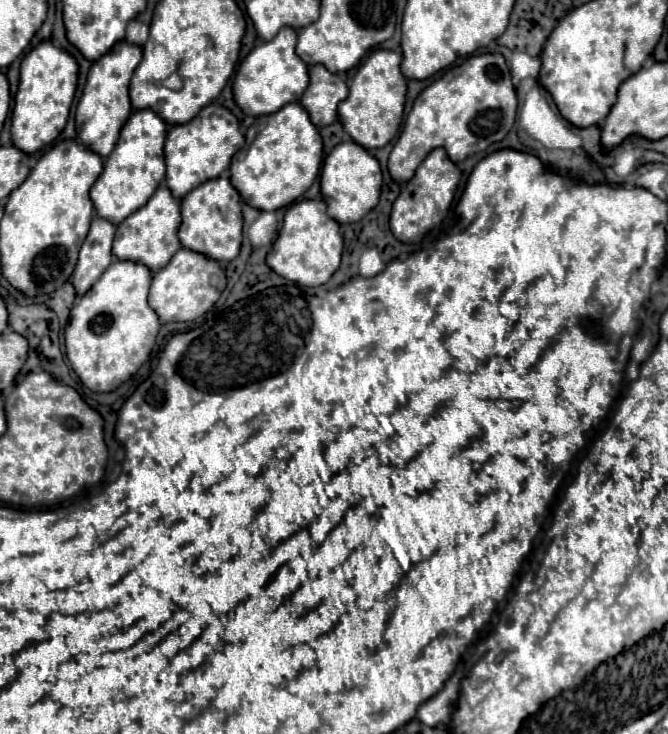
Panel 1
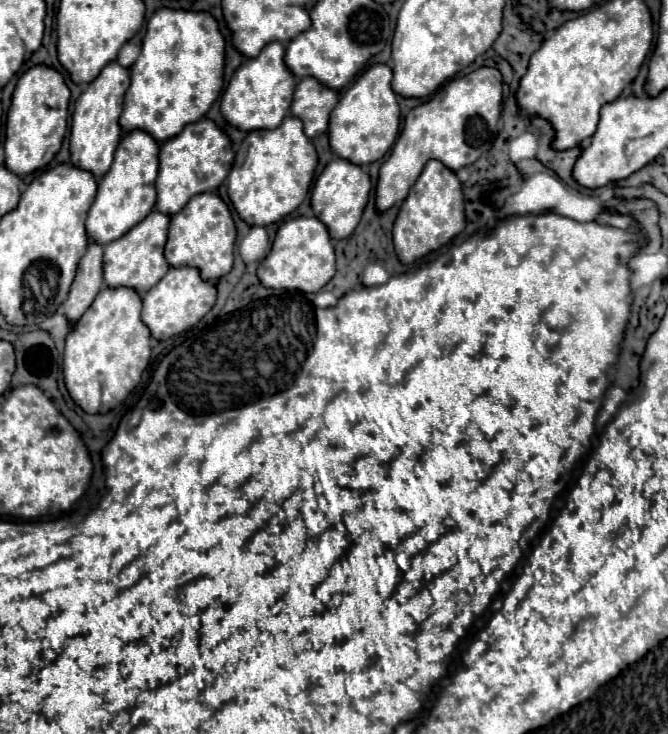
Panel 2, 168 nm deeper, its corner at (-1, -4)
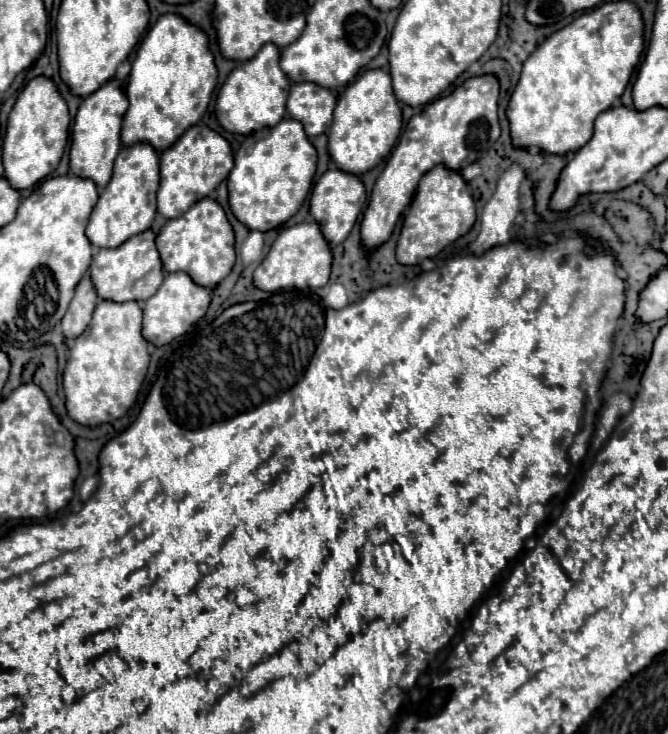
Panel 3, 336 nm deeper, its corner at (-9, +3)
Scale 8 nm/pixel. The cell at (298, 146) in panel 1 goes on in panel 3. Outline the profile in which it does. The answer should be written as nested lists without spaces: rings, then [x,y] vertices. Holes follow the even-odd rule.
[[[285,117],[275,127],[265,127],[245,137],[235,153],[235,167],[229,173],[229,205],[235,217],[249,229],[269,231],[291,219],[307,193],[311,191],[317,171],[317,151],[307,139],[303,125]]]

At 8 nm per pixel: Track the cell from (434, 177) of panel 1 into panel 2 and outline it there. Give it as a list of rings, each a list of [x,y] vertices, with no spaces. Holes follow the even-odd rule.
[[[429,160],[411,188],[409,196],[399,208],[395,226],[393,226],[393,244],[395,254],[401,264],[411,264],[425,254],[441,248],[451,238],[455,238],[465,228],[465,204],[461,182],[455,172],[443,166],[439,160]]]

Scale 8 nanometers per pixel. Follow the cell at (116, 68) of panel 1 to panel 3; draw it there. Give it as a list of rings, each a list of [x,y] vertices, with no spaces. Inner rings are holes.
[[[109,79],[107,83],[103,83],[95,93],[87,95],[83,99],[83,103],[79,105],[79,111],[75,115],[75,125],[73,125],[73,139],[71,139],[71,173],[75,173],[77,177],[91,177],[97,185],[107,185],[107,181],[111,179],[111,173],[113,173],[113,161],[121,149],[121,121],[123,121],[123,115],[129,107],[129,101],[127,101],[127,81],[121,81],[121,79]]]

